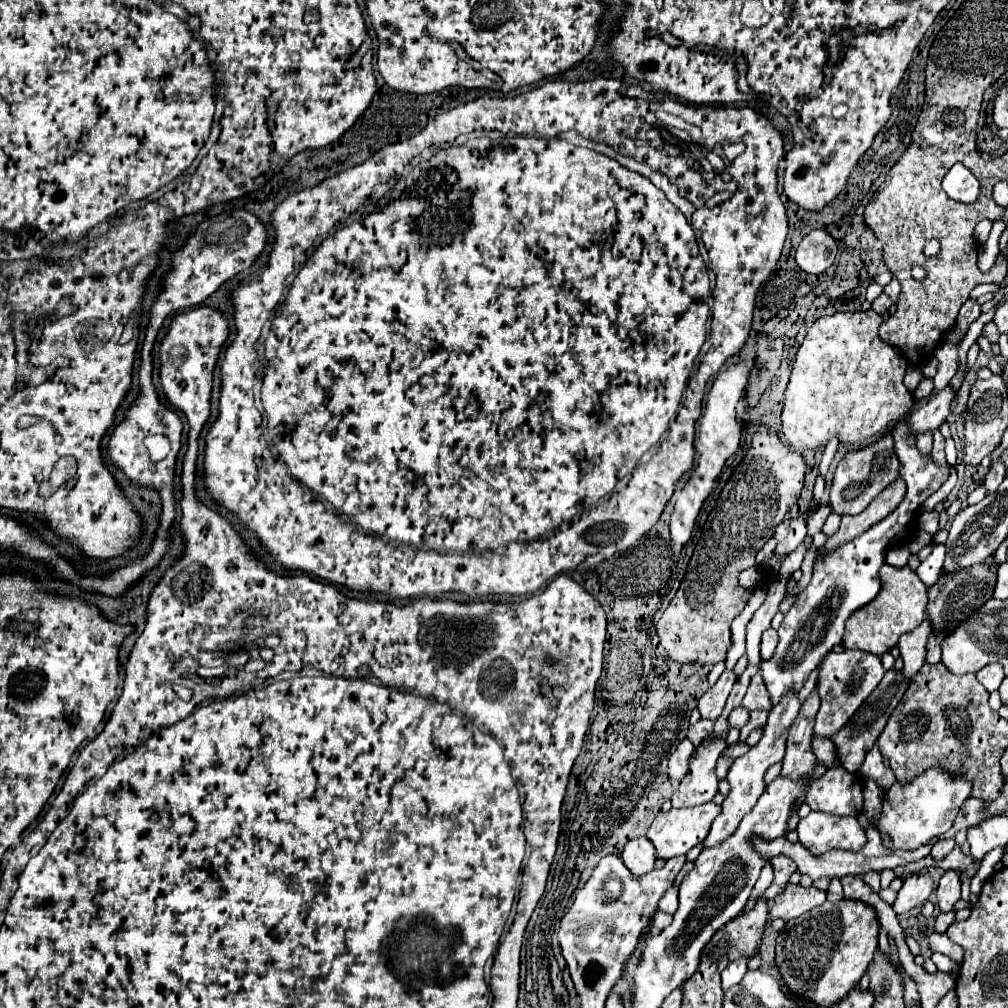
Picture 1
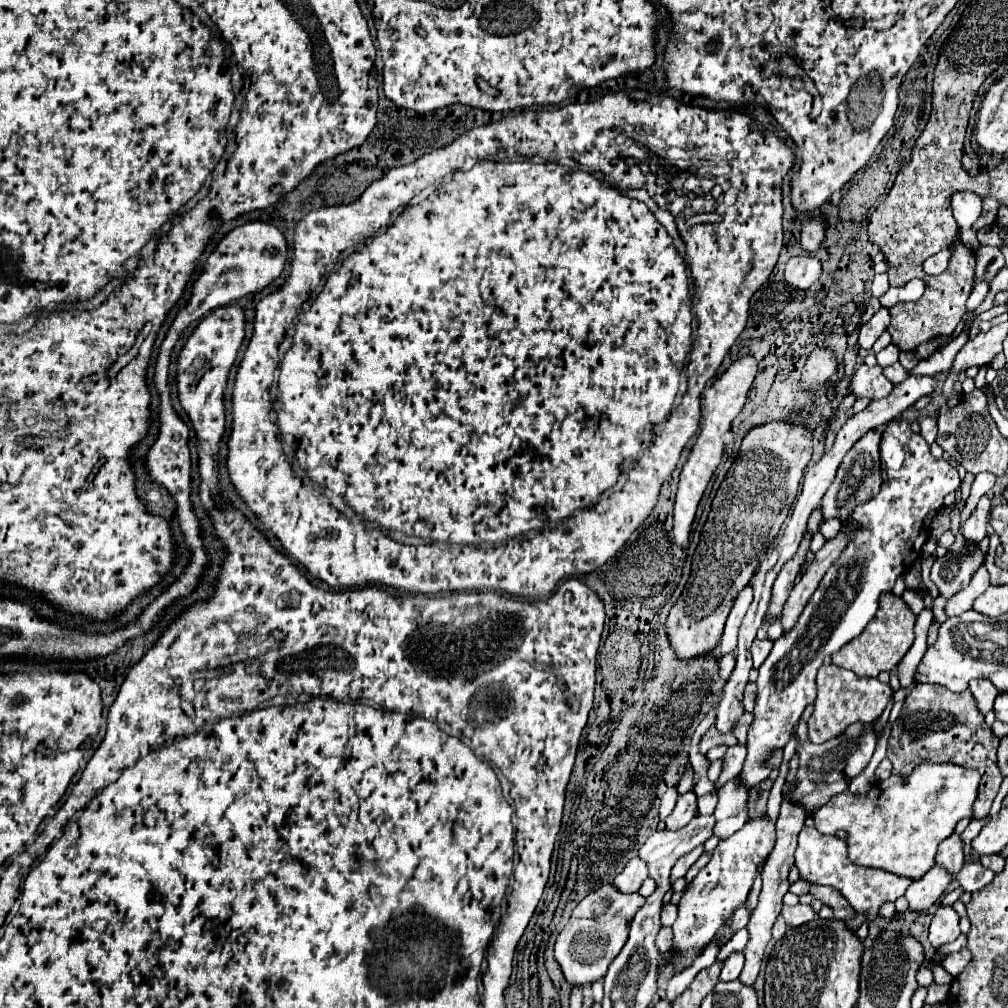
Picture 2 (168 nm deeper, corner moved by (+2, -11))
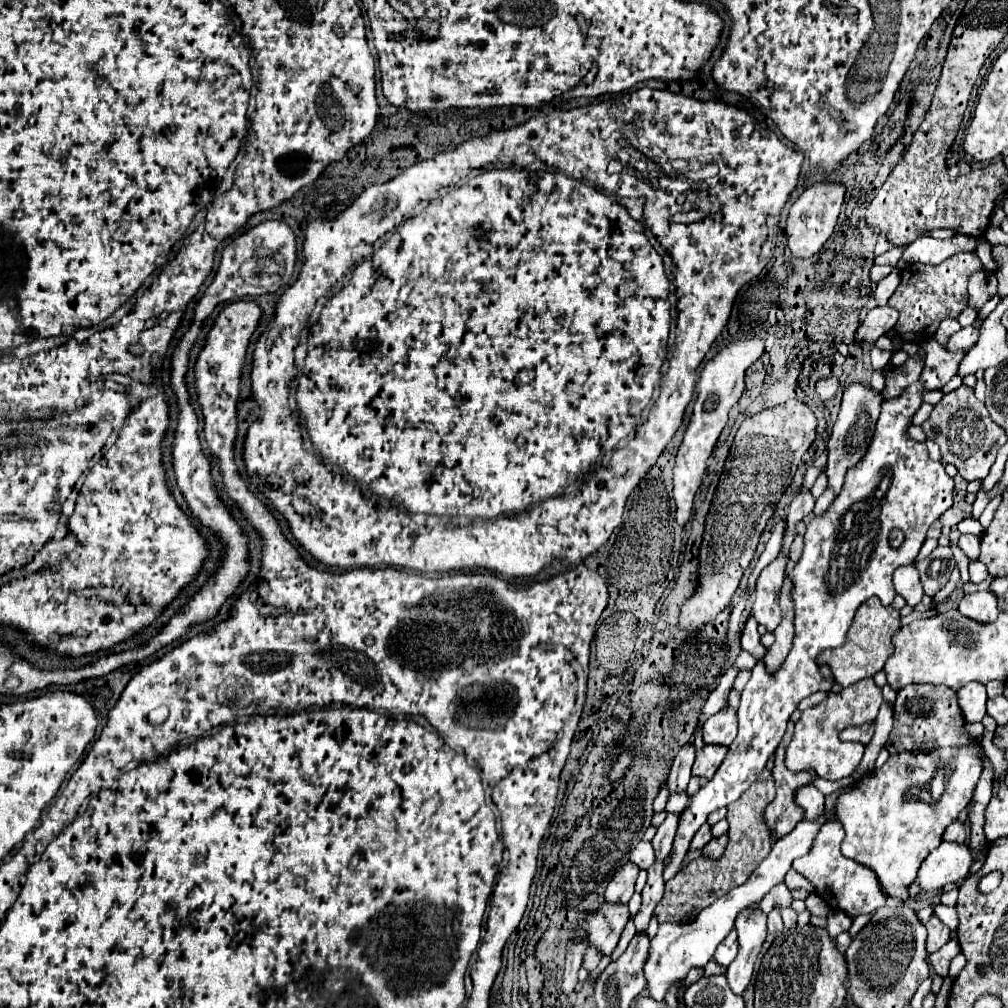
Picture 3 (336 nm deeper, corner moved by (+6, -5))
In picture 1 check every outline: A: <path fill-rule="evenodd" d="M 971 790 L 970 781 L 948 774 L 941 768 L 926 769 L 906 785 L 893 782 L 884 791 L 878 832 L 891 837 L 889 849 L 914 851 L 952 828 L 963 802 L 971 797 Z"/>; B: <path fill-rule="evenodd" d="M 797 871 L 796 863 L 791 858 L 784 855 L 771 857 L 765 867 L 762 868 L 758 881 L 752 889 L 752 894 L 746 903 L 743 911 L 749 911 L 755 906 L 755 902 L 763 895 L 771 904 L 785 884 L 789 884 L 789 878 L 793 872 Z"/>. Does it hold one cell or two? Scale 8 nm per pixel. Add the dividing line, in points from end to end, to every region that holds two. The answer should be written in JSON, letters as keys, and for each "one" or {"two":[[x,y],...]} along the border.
{"A":"one","B":{"two":[[769,860],[773,877],[763,894]]}}

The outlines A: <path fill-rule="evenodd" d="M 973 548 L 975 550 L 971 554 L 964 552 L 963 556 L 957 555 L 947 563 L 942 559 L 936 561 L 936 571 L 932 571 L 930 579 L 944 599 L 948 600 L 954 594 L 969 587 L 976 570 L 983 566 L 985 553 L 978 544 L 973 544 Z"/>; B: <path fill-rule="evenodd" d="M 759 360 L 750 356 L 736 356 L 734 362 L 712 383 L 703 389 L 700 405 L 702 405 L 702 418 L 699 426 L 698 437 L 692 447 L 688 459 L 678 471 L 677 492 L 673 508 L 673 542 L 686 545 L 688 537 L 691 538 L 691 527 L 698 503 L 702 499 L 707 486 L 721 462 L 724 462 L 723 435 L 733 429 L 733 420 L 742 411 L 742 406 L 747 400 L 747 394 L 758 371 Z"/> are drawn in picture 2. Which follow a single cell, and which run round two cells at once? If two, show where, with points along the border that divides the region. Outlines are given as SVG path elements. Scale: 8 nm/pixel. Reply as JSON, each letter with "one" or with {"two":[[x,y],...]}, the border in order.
{"A":"one","B":"one"}

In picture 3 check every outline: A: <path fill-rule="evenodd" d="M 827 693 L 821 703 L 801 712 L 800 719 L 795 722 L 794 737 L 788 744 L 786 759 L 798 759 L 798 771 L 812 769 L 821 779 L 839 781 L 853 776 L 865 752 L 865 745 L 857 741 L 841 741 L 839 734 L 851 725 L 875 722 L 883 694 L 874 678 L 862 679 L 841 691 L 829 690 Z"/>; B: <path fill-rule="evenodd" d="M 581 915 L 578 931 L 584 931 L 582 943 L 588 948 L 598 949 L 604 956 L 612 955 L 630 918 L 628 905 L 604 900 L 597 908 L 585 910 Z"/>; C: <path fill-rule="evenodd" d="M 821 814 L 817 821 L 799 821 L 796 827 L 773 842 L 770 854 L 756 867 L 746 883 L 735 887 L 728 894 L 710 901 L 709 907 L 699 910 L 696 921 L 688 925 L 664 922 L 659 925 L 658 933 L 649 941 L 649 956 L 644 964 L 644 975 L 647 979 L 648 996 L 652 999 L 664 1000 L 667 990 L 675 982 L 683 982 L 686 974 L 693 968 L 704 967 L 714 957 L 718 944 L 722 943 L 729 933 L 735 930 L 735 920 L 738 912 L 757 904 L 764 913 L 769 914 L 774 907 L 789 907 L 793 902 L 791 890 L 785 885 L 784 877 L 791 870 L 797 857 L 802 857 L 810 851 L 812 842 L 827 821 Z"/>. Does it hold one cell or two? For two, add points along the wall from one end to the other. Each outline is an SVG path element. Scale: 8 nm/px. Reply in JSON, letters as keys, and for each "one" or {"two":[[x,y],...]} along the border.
{"A":"one","B":"one","C":{"two":[[782,882],[776,884],[761,899],[759,904]]}}

